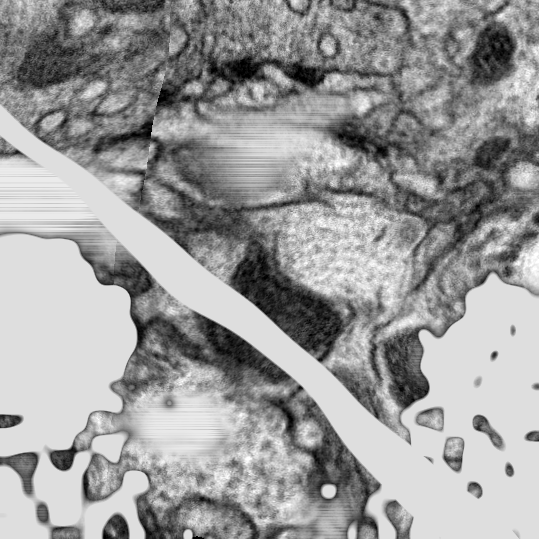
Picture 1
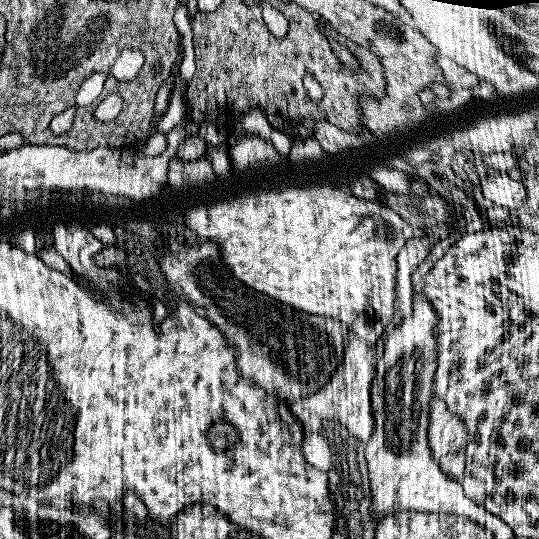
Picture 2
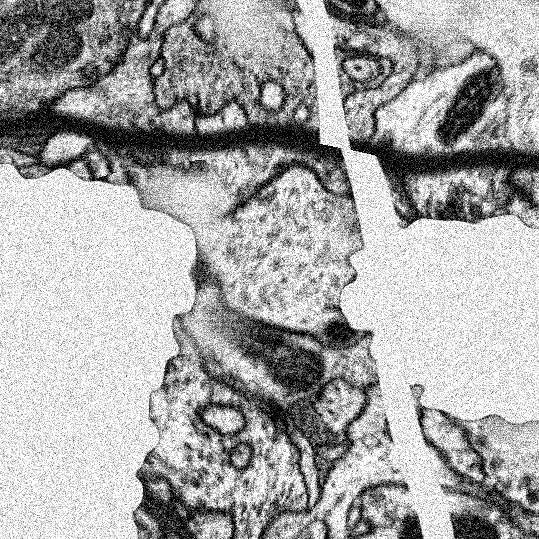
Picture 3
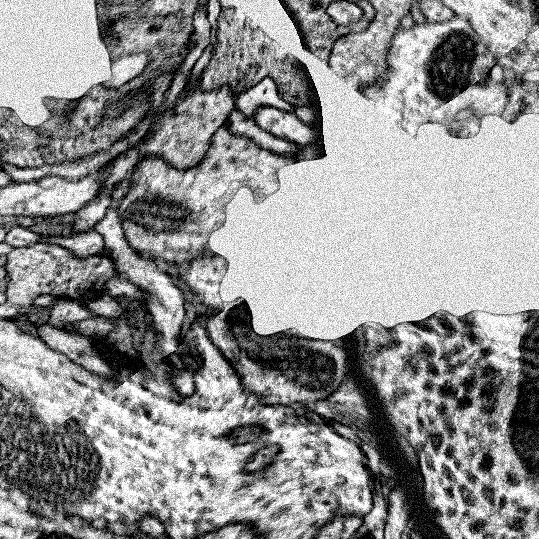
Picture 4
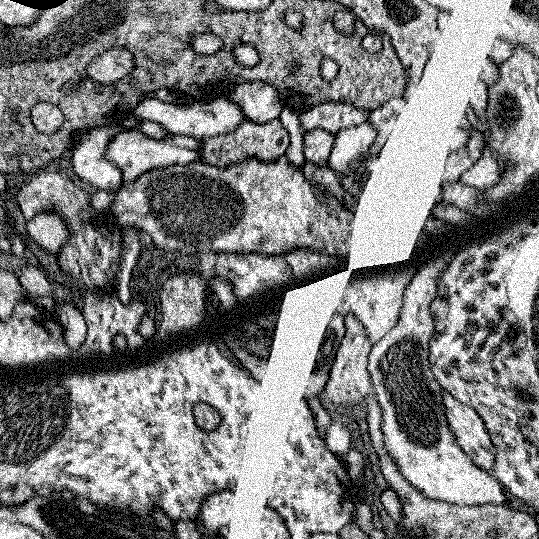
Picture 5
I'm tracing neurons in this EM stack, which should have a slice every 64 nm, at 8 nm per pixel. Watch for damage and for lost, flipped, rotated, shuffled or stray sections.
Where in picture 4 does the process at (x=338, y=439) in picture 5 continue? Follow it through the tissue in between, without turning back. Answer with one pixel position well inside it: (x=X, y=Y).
(x=347, y=432)

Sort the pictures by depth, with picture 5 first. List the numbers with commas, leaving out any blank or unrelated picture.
5, 1, 2, 4, 3

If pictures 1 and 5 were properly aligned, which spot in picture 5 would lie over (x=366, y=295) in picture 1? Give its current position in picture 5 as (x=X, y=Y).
(x=359, y=307)

